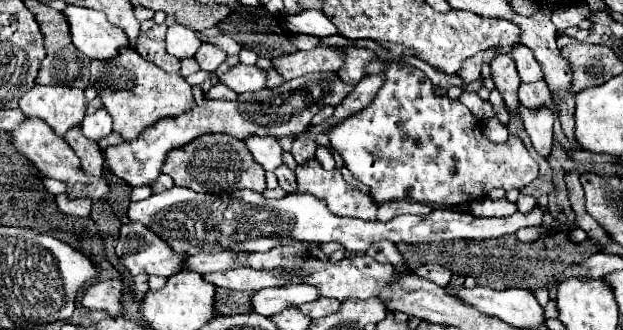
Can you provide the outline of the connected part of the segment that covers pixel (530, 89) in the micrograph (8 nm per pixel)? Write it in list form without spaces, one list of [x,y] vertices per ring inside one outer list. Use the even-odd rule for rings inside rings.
[[[539,80],[535,84],[521,84],[519,90],[517,90],[517,96],[519,96],[519,102],[525,108],[539,108],[547,100],[551,100],[549,88],[547,88],[547,84],[543,80]]]

